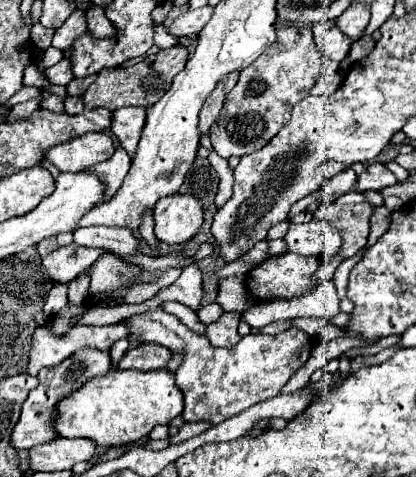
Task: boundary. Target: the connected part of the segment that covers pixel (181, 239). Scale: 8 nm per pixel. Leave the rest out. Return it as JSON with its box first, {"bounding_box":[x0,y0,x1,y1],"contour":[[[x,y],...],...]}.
{"bounding_box":[154,195,202,243],"contour":[[[170,195],[154,207],[154,235],[168,243],[186,243],[202,227],[202,205],[194,195]]]}

